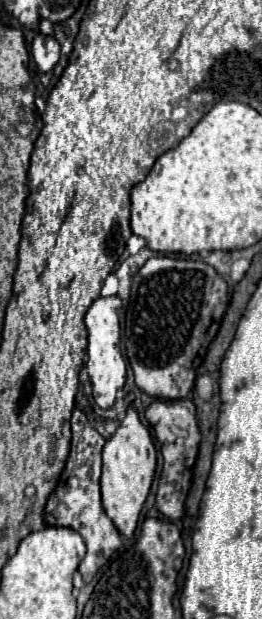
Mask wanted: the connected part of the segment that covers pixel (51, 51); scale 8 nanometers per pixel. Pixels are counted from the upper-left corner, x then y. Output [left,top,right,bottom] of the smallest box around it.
[32,34,60,72]

